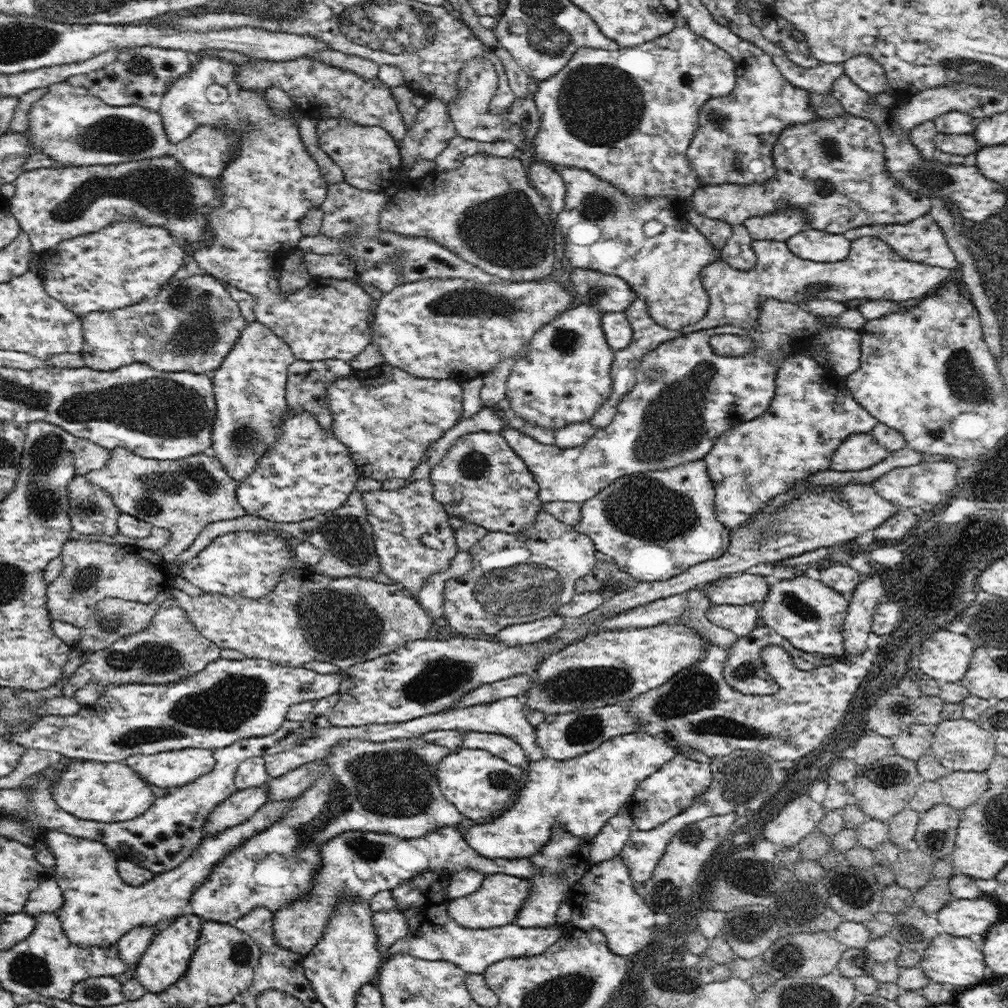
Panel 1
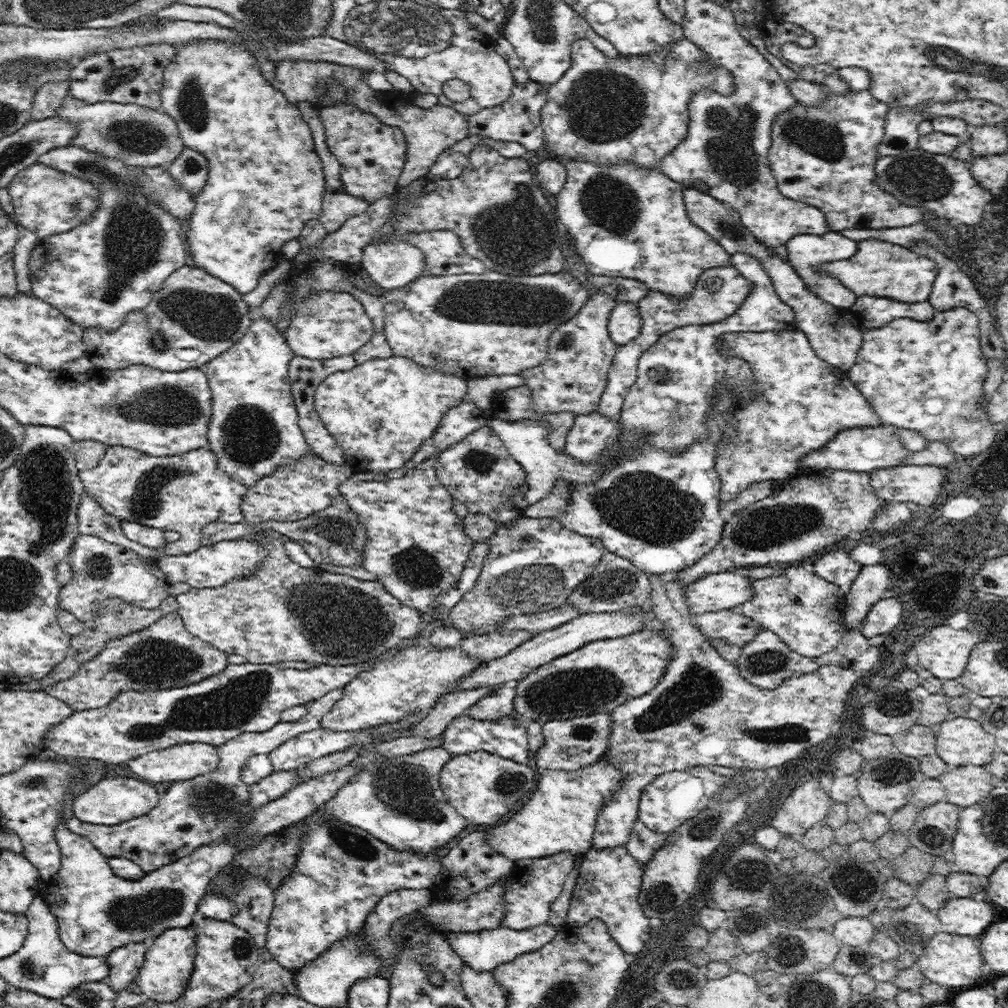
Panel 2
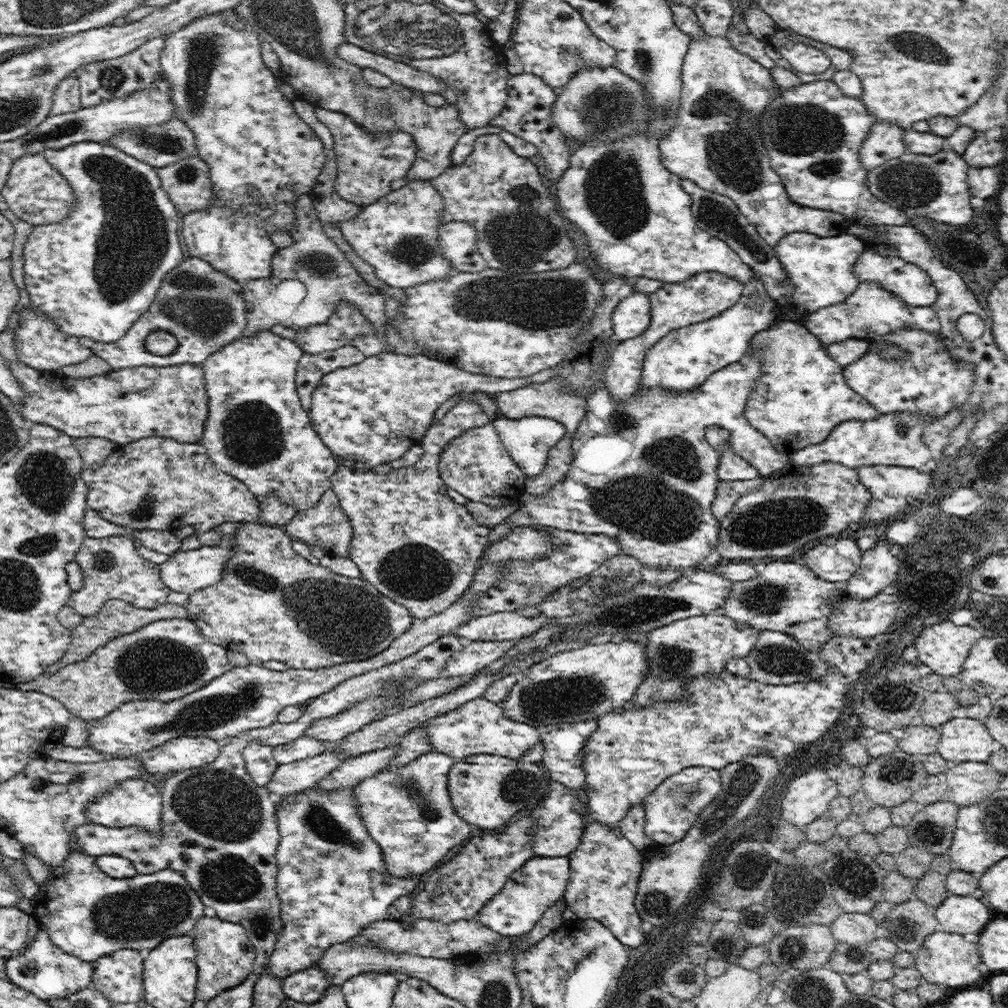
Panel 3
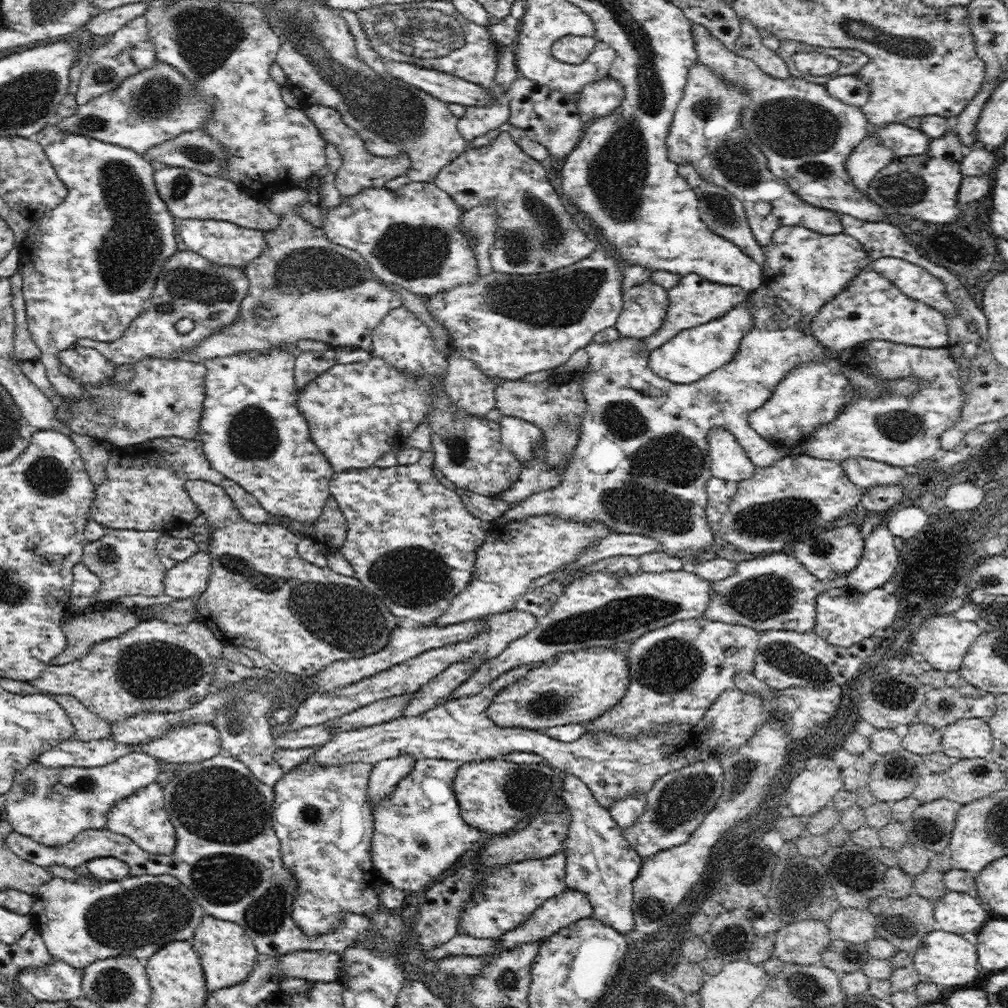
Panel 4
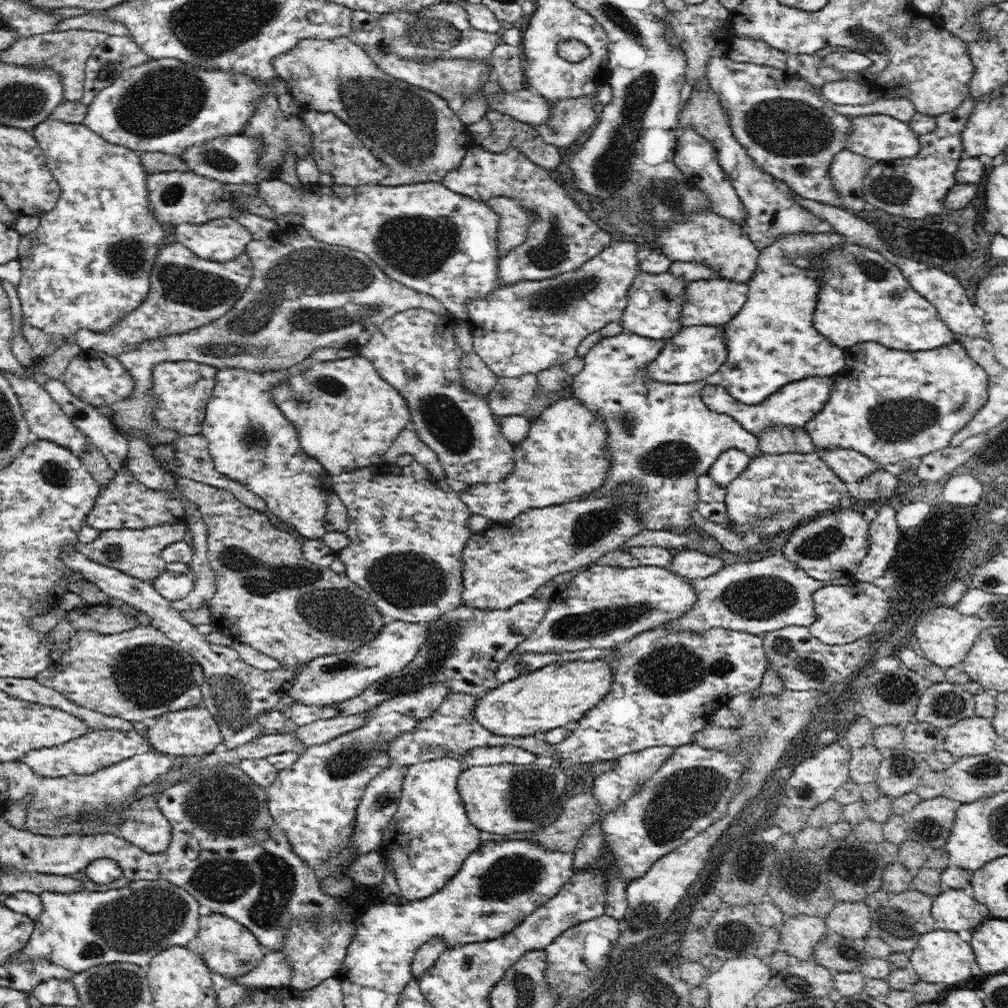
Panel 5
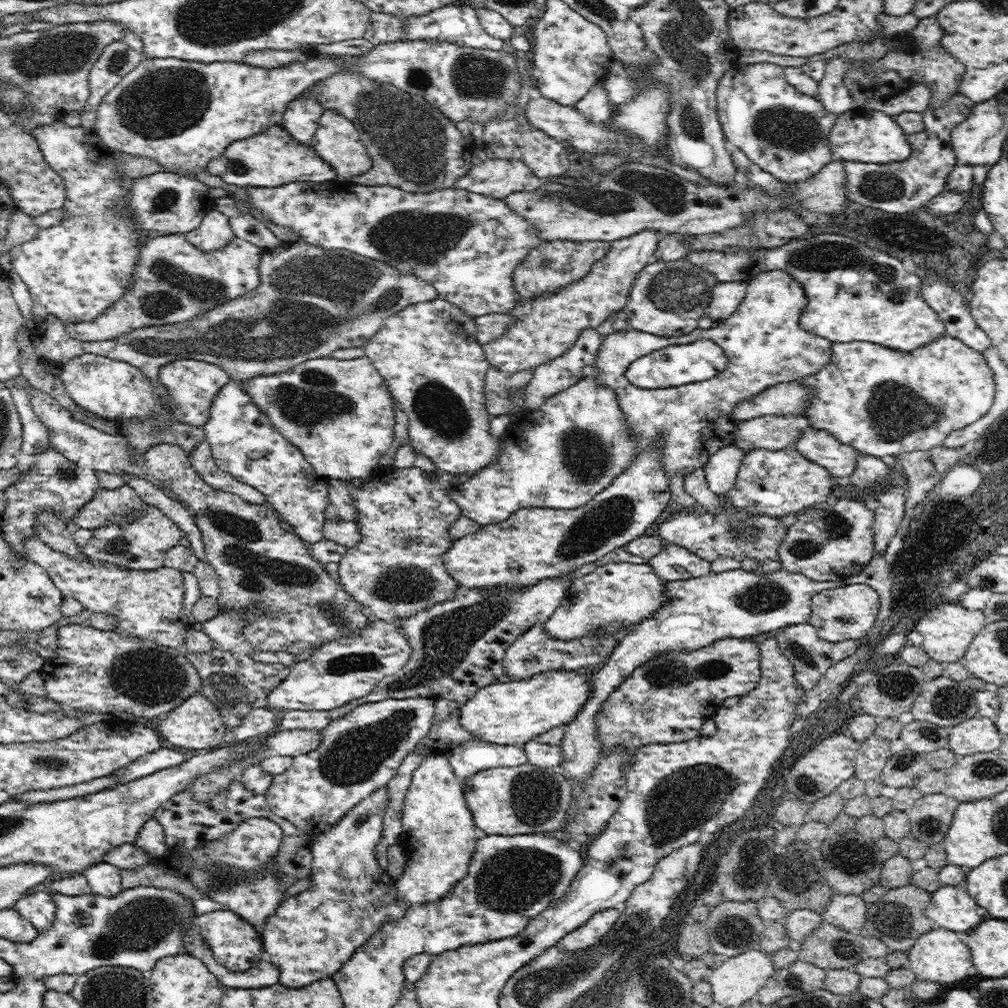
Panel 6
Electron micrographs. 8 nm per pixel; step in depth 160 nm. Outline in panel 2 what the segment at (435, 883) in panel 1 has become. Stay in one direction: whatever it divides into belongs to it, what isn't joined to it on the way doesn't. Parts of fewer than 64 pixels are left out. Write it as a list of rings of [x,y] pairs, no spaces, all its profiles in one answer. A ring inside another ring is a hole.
[[[546,923],[528,930],[512,930],[500,924],[494,929],[476,932],[449,931],[445,934],[445,938],[452,946],[452,949],[460,955],[463,963],[468,964],[476,971],[492,971],[500,964],[512,962],[519,954],[529,953],[547,945],[556,936],[560,928],[563,928],[563,926],[550,926]]]

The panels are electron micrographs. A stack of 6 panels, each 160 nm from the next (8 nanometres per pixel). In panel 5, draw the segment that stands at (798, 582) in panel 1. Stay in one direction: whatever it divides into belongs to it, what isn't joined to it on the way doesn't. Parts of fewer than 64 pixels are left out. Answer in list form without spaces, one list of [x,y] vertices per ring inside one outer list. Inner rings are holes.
[[[784,554],[770,555],[758,561],[726,563],[718,572],[706,578],[691,580],[691,585],[696,592],[696,602],[690,610],[684,611],[681,617],[668,621],[665,628],[675,630],[693,630],[693,632],[708,632],[710,628],[722,628],[746,632],[758,636],[762,632],[771,633],[787,626],[798,625],[809,627],[815,622],[816,611],[812,596],[819,588],[828,585],[848,584],[851,577],[835,578],[834,580],[816,580],[803,568],[790,562]]]

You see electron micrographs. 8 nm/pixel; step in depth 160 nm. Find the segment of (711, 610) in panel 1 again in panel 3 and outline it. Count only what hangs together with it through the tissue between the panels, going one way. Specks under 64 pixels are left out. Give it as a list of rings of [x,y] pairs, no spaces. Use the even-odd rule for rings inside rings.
[[[723,612],[701,614],[675,620],[652,630],[646,642],[648,674],[640,683],[628,706],[650,706],[654,700],[670,702],[684,694],[684,680],[694,676],[712,676],[724,672],[730,658],[744,658],[756,646],[760,631],[749,624],[740,624]]]

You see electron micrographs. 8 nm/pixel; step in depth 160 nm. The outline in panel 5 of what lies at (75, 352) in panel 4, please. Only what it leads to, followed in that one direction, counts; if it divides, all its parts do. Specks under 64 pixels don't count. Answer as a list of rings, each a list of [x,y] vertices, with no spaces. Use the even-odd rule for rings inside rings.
[[[90,349],[82,350],[72,360],[63,374],[62,381],[72,394],[95,407],[110,406],[112,402],[128,400],[134,390],[134,377],[130,375],[130,371],[122,368],[117,358]]]

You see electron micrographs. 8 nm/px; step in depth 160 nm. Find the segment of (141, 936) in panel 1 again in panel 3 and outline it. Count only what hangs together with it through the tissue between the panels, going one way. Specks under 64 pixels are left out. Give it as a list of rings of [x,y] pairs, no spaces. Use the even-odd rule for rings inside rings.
[[[116,950],[94,963],[92,987],[102,992],[112,1004],[136,1004],[145,996],[143,958],[137,950]]]

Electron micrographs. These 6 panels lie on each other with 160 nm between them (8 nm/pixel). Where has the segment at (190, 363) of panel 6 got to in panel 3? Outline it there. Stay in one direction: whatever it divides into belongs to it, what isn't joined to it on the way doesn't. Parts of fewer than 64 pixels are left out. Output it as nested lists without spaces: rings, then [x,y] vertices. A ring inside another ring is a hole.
[[[10,361],[8,367],[22,391],[28,393],[26,400],[16,405],[25,421],[52,426],[73,439],[106,437],[125,445],[141,438],[164,437],[194,444],[201,439],[208,420],[209,396],[200,365],[135,366],[83,379],[41,371],[21,361]]]

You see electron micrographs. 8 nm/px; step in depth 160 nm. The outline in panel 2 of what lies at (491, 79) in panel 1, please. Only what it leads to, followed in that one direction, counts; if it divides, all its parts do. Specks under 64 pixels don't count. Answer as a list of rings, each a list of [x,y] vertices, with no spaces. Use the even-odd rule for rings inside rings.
[[[530,80],[524,85],[514,86],[508,101],[497,107],[484,108],[476,114],[467,117],[468,134],[480,134],[492,137],[494,140],[516,141],[526,147],[526,150],[536,151],[544,148],[544,129],[541,125],[541,110],[546,104],[547,85]]]

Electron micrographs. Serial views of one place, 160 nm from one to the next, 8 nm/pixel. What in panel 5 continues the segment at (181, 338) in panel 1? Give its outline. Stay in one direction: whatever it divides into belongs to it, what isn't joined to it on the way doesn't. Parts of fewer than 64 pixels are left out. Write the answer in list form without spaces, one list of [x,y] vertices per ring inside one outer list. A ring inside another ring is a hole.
[[[180,242],[167,243],[159,251],[150,275],[150,291],[146,300],[126,314],[116,326],[106,332],[82,329],[73,334],[73,341],[82,350],[94,350],[114,358],[136,350],[139,344],[151,338],[172,334],[186,334],[206,326],[234,308],[248,289],[253,264],[248,253],[232,261],[218,262],[196,256]]]

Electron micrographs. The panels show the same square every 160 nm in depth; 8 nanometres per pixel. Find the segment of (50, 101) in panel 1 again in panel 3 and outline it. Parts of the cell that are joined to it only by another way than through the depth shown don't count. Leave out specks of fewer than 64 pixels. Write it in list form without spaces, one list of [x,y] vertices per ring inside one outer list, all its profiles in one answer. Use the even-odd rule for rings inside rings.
[[[177,117],[170,118],[170,120],[162,122],[162,124],[132,128],[131,130],[124,130],[124,132],[120,130],[120,134],[116,134],[110,140],[106,140],[105,144],[112,145],[124,153],[148,163],[148,165],[153,166],[155,169],[159,169],[172,164],[172,162],[186,160],[190,156],[197,156],[198,149],[196,149],[194,142],[192,130],[186,126],[182,119]]]

